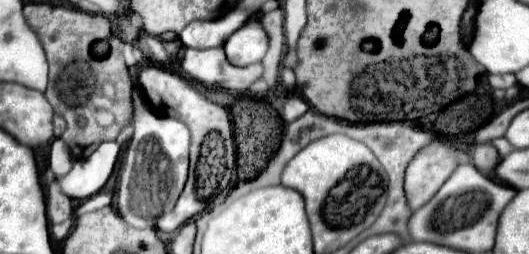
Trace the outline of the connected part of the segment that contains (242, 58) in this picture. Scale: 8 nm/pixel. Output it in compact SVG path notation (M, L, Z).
M250 19L244 27L228 37L224 49L232 65L246 67L264 59L268 51L268 35L258 19Z

